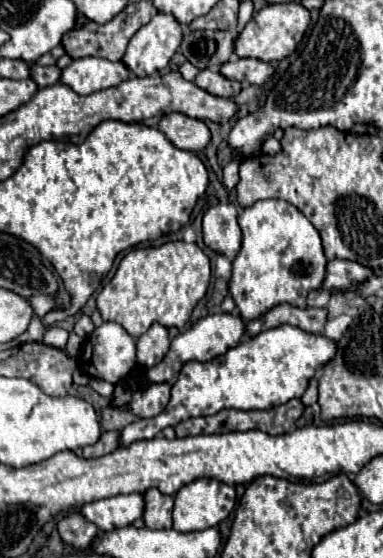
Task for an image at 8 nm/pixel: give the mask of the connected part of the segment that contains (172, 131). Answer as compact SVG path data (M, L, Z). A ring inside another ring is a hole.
M166 114L158 126L166 138L180 150L200 152L210 142L210 130L202 120L194 120L186 114Z

